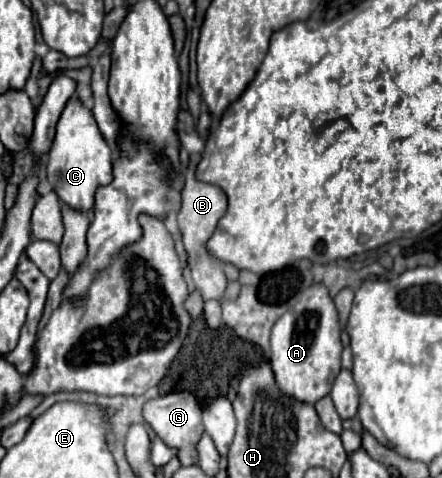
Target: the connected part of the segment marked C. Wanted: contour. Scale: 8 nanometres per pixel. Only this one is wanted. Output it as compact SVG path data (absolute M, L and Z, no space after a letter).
M71 97L69 101L71 103L67 103L57 123L57 135L45 163L45 173L61 203L69 205L75 211L87 213L95 205L97 187L109 185L113 181L113 153L101 137L91 111L77 97Z

